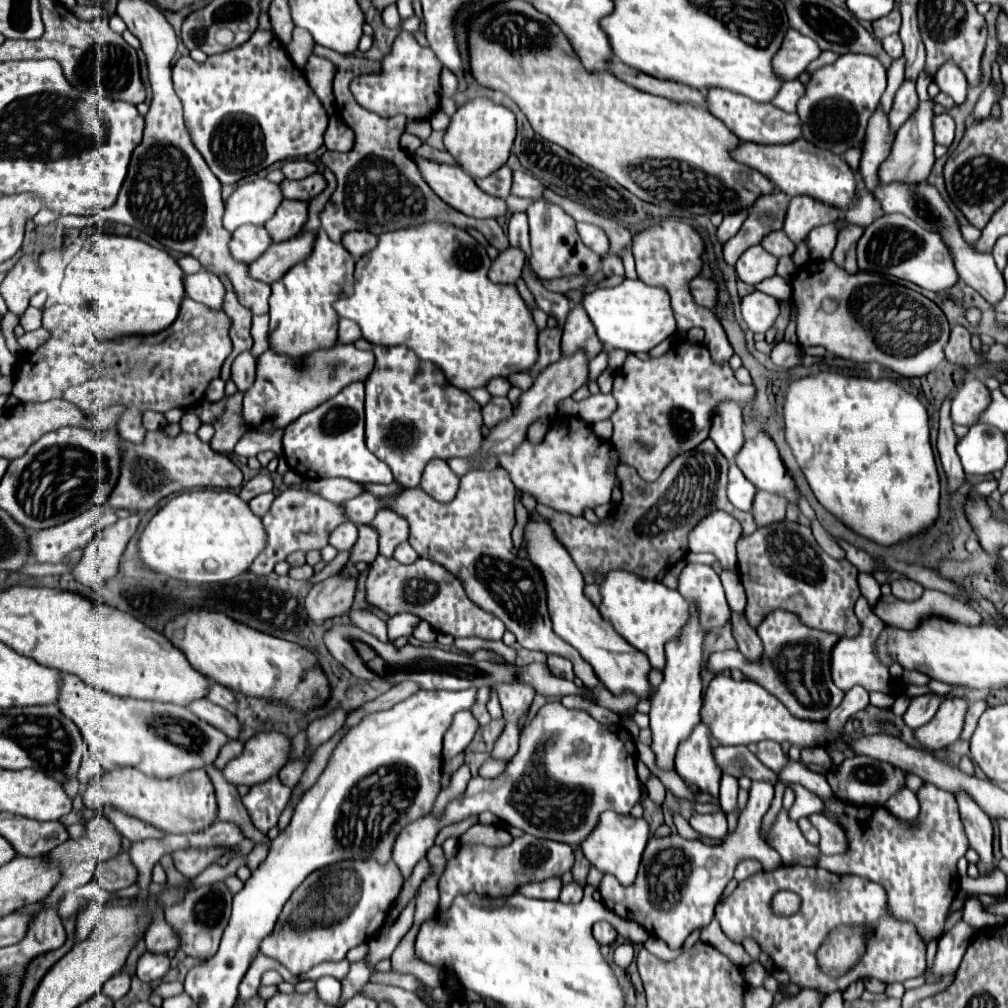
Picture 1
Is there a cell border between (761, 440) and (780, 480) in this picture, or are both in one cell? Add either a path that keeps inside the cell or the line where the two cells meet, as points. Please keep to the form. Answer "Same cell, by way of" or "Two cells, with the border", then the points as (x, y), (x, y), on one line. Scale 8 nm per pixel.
Same cell, by way of (769, 461)

